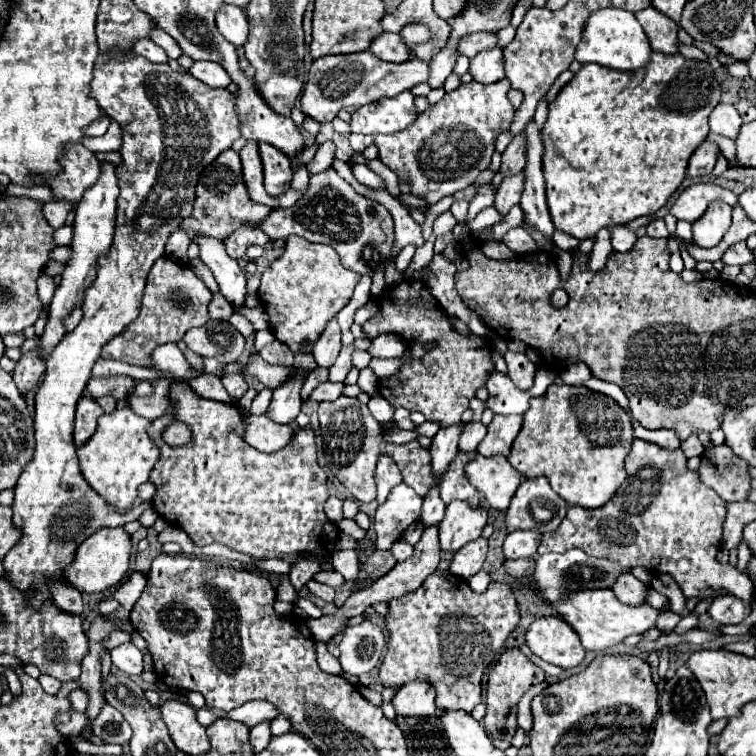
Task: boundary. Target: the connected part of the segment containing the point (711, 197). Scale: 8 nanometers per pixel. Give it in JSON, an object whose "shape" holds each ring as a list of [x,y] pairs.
{"shape":[[[692,183],[690,187],[686,187],[678,195],[678,199],[674,201],[674,205],[670,207],[670,213],[676,219],[684,219],[684,221],[694,223],[698,217],[704,215],[706,207],[712,201],[716,201],[716,199],[726,201],[732,207],[738,201],[738,197],[732,191],[728,191],[728,189],[724,189],[724,187],[716,185],[716,183]]]}

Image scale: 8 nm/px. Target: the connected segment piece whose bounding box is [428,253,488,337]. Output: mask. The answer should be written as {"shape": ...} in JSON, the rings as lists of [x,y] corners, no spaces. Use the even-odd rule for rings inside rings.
{"shape":[[[440,253],[434,255],[434,259],[430,261],[430,267],[434,267],[434,279],[430,279],[428,283],[428,289],[430,293],[438,299],[438,303],[444,307],[444,311],[448,315],[456,315],[460,317],[470,329],[474,335],[480,335],[484,337],[488,333],[488,327],[484,325],[484,321],[480,319],[478,313],[474,313],[472,309],[468,309],[460,295],[456,293],[456,287],[454,287],[454,273],[456,273],[456,265],[442,257]]]}

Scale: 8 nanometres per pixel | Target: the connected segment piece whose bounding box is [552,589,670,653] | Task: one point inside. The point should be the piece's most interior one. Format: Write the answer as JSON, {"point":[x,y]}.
{"point":[601,620]}

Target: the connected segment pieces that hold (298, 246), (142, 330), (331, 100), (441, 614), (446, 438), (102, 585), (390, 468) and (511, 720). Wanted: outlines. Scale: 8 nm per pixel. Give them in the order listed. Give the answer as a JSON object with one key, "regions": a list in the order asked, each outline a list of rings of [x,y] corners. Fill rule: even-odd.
{"regions":[[[[298,235],[286,239],[284,253],[262,273],[258,297],[270,315],[270,329],[274,337],[286,343],[294,353],[294,365],[316,369],[312,355],[298,355],[298,343],[310,339],[316,343],[326,323],[350,301],[360,275],[340,263],[338,253],[330,245],[316,245]]],[[[160,257],[154,267],[150,269],[148,281],[146,281],[146,293],[142,299],[140,315],[126,327],[126,331],[118,333],[108,341],[108,345],[102,347],[104,359],[118,359],[130,365],[146,365],[150,363],[150,351],[156,345],[168,343],[168,341],[182,341],[184,333],[192,327],[198,327],[206,323],[208,317],[208,303],[212,299],[212,293],[204,285],[200,277],[194,275],[194,271],[188,267],[188,263],[174,261],[170,257]]],[[[370,51],[350,53],[350,55],[324,55],[310,65],[308,81],[302,91],[302,111],[320,123],[332,121],[340,109],[356,109],[366,103],[374,103],[380,97],[398,95],[412,89],[418,83],[428,81],[430,63],[418,57],[404,63],[386,63],[372,55]]],[[[434,571],[418,591],[402,599],[392,599],[390,613],[386,615],[386,629],[390,633],[388,651],[380,665],[380,681],[384,687],[400,689],[404,685],[404,677],[410,679],[426,679],[436,691],[436,707],[442,709],[462,709],[472,711],[482,699],[480,679],[484,669],[496,659],[508,635],[518,627],[520,613],[516,597],[506,583],[490,581],[484,593],[474,593],[466,579],[450,575],[448,571]]],[[[462,423],[454,427],[442,427],[432,437],[430,453],[432,453],[432,469],[436,471],[434,475],[444,475],[446,467],[450,467],[450,463],[458,455],[458,431],[462,431]]],[[[100,529],[90,535],[74,553],[72,563],[68,563],[62,573],[70,585],[74,585],[80,593],[102,593],[116,585],[128,571],[130,559],[130,535],[124,529]]],[[[380,455],[374,479],[376,479],[376,485],[378,485],[378,497],[376,499],[378,499],[378,503],[384,503],[390,489],[402,482],[402,475],[390,456]]],[[[508,649],[498,663],[492,667],[488,673],[488,685],[486,685],[486,717],[484,717],[484,729],[488,735],[504,741],[512,741],[514,731],[518,729],[516,725],[516,705],[520,697],[536,683],[542,683],[546,679],[546,673],[534,665],[520,649]]]]}

